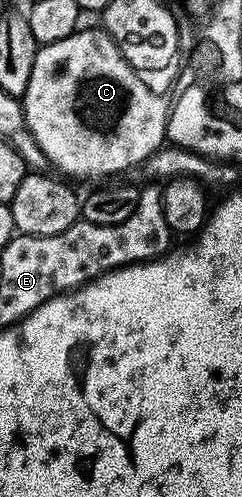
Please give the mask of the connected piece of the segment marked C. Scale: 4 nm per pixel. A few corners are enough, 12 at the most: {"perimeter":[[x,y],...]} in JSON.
{"perimeter":[[99,26],[45,43],[22,97],[49,164],[96,179],[161,150],[170,111]]}

